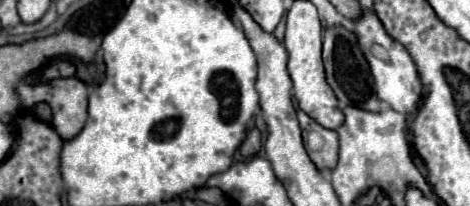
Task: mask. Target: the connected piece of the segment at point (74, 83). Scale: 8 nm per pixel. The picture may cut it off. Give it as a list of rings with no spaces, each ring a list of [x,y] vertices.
[[[77,77],[53,79],[51,83],[17,85],[17,95],[25,107],[45,101],[53,109],[53,127],[61,139],[75,137],[87,121],[87,85]]]

